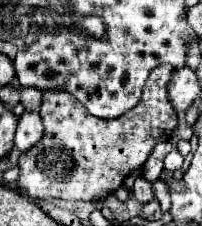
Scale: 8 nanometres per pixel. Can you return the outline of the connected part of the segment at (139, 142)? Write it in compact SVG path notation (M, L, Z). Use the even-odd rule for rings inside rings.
M169 65L155 67L153 73L149 75L147 83L143 85L141 101L131 111L127 111L125 115L121 115L117 119L93 117L71 95L65 95L63 91L61 93L47 91L43 95L43 105L39 111L43 125L45 125L45 135L43 135L41 143L37 143L37 147L33 147L33 151L23 153L19 159L21 189L33 199L35 197L37 199L57 197L57 199L65 199L65 201L91 201L91 203L103 201L109 193L119 189L123 185L125 177L133 169L143 167L143 163L153 153L155 145L161 141L167 141L171 131L177 127L177 113L167 99L167 83L171 79L171 71L173 71L173 67L169 67Z

